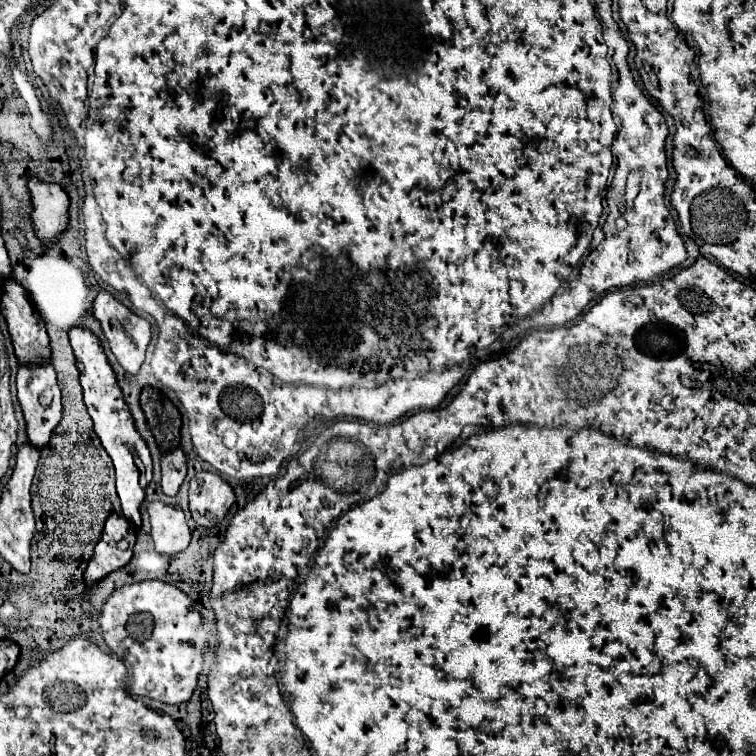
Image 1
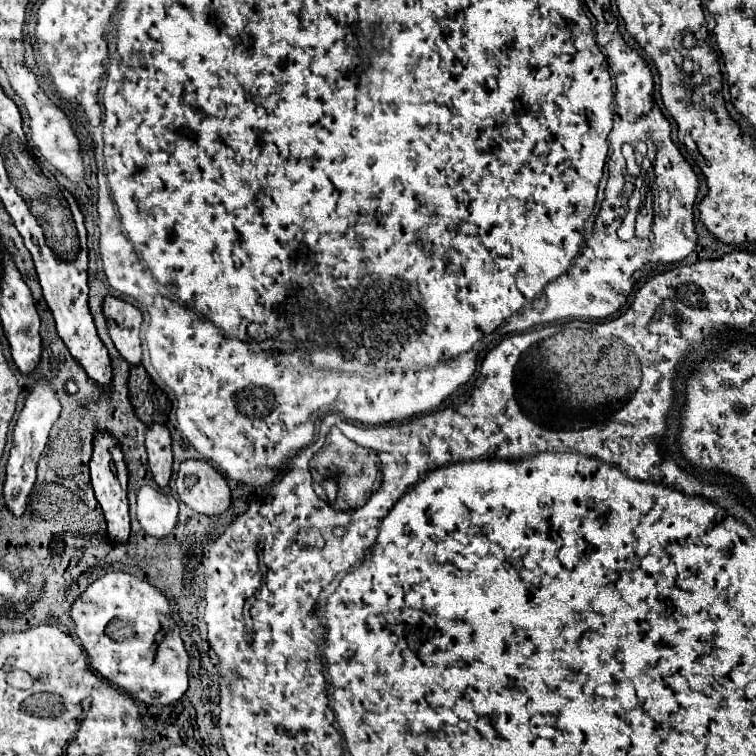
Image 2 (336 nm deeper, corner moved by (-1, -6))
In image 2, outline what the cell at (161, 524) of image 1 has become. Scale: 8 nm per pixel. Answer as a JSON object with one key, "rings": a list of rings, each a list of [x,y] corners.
{"rings":[[[142,486],[138,490],[136,516],[148,534],[164,538],[178,522],[178,502],[174,496],[164,494],[158,486]]]}

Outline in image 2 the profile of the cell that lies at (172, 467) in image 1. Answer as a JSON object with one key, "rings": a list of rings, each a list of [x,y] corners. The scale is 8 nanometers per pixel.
{"rings":[[[154,424],[146,430],[146,452],[148,466],[154,474],[154,480],[160,488],[168,486],[172,474],[172,450],[170,450],[170,432],[164,424]]]}

